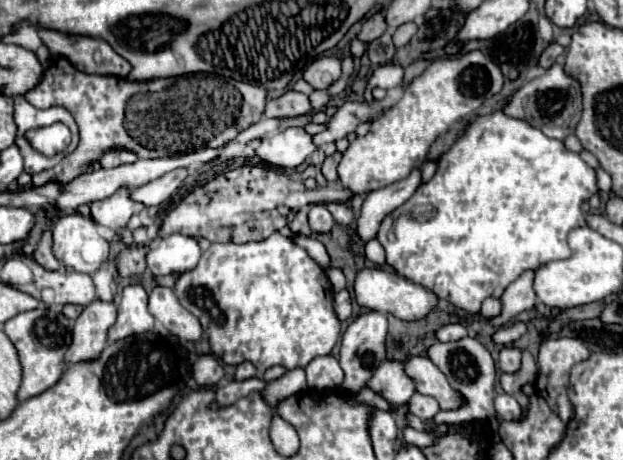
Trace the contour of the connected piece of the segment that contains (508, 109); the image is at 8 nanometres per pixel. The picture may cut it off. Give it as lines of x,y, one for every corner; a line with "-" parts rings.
552,65
542,77
522,85
504,105
502,109
508,117
514,119
526,119
532,127
540,129
546,137
550,139
564,139
572,133
576,127
580,115
582,115
582,95
580,95
580,85
568,77
562,69
562,65

